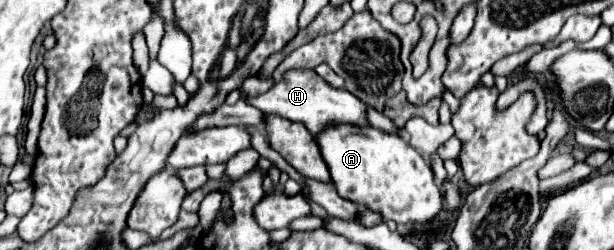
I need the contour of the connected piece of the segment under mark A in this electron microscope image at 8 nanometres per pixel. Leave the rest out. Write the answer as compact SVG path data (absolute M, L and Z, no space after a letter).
M329 124L329 128L317 136L317 144L341 198L383 212L383 220L395 220L397 224L427 224L439 214L441 192L433 184L431 166L401 134L383 132L371 126Z

